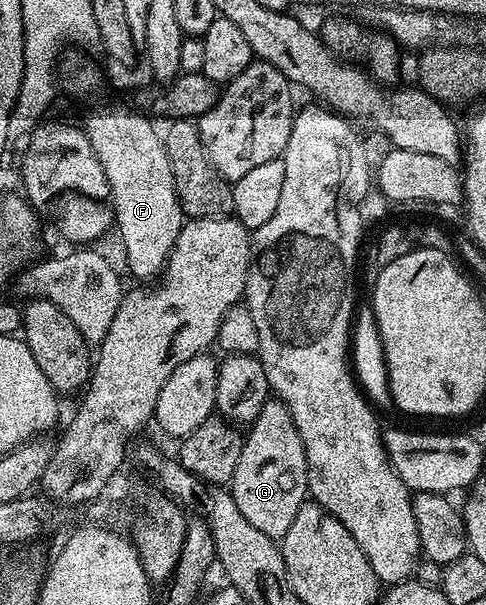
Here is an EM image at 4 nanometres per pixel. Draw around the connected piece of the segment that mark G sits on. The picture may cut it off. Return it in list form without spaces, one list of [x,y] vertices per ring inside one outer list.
[[[277,400],[266,401],[247,430],[250,431],[245,431],[240,460],[236,460],[236,472],[230,477],[228,489],[236,500],[236,508],[240,508],[248,524],[252,524],[259,532],[264,532],[264,536],[281,540],[292,525],[292,520],[296,520],[296,512],[300,512],[303,502],[308,498],[306,449],[292,420],[292,412],[288,412],[284,403]]]

